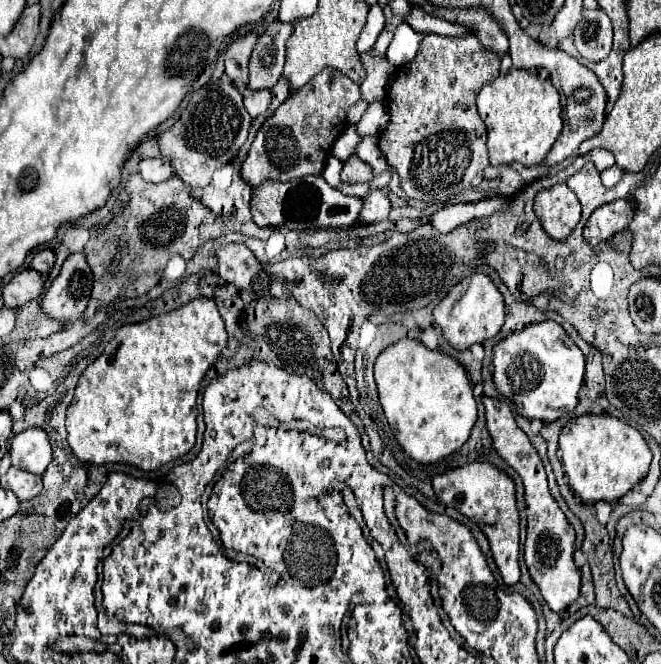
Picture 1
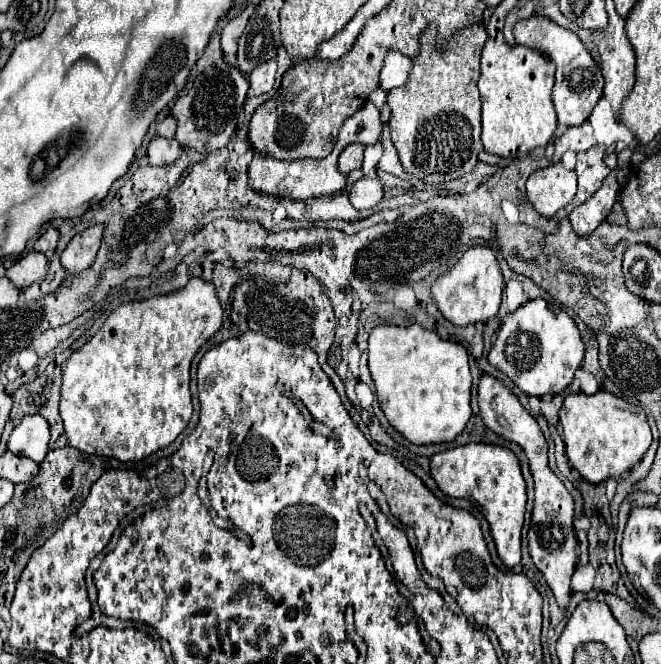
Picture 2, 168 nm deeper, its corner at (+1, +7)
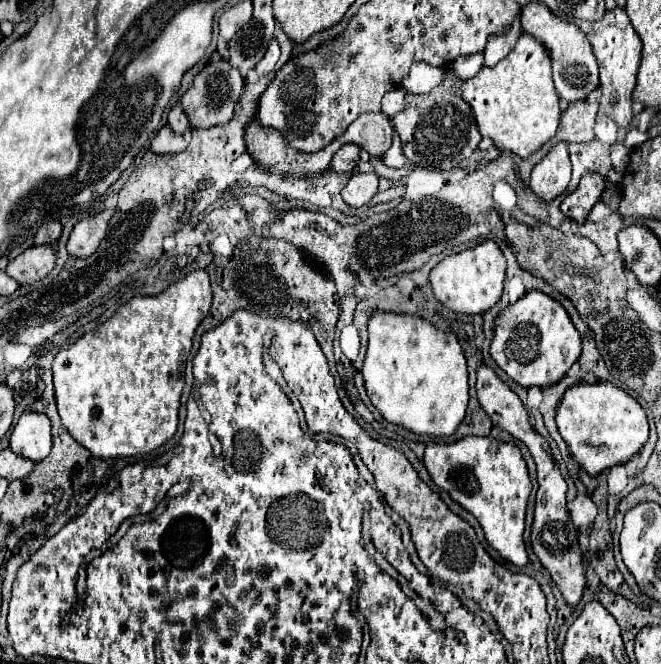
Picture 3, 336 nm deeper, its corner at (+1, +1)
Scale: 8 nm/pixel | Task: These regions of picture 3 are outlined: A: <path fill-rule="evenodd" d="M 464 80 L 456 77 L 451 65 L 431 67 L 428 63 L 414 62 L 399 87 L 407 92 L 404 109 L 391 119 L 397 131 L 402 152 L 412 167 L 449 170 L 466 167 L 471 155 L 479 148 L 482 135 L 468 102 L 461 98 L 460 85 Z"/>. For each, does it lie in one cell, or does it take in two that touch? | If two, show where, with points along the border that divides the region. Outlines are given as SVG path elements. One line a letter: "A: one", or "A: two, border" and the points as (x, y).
A: two, border (443, 68), (442, 81), (437, 86), (422, 94), (407, 93)

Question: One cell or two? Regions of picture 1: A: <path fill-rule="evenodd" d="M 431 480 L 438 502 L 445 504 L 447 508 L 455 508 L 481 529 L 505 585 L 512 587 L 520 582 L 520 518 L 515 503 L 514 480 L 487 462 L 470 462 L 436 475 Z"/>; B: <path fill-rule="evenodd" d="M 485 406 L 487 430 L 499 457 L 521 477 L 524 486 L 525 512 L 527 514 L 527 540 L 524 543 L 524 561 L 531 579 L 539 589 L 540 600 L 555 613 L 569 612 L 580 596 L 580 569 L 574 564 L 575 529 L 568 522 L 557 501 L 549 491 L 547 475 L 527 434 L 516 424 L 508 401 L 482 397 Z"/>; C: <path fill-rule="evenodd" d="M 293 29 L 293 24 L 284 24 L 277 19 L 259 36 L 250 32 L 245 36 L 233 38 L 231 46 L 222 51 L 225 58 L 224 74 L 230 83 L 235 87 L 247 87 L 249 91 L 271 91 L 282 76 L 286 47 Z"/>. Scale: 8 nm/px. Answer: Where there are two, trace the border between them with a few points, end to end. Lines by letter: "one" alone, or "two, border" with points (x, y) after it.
A: one
B: one
C: two, border (258, 36), (248, 64), (247, 87)

